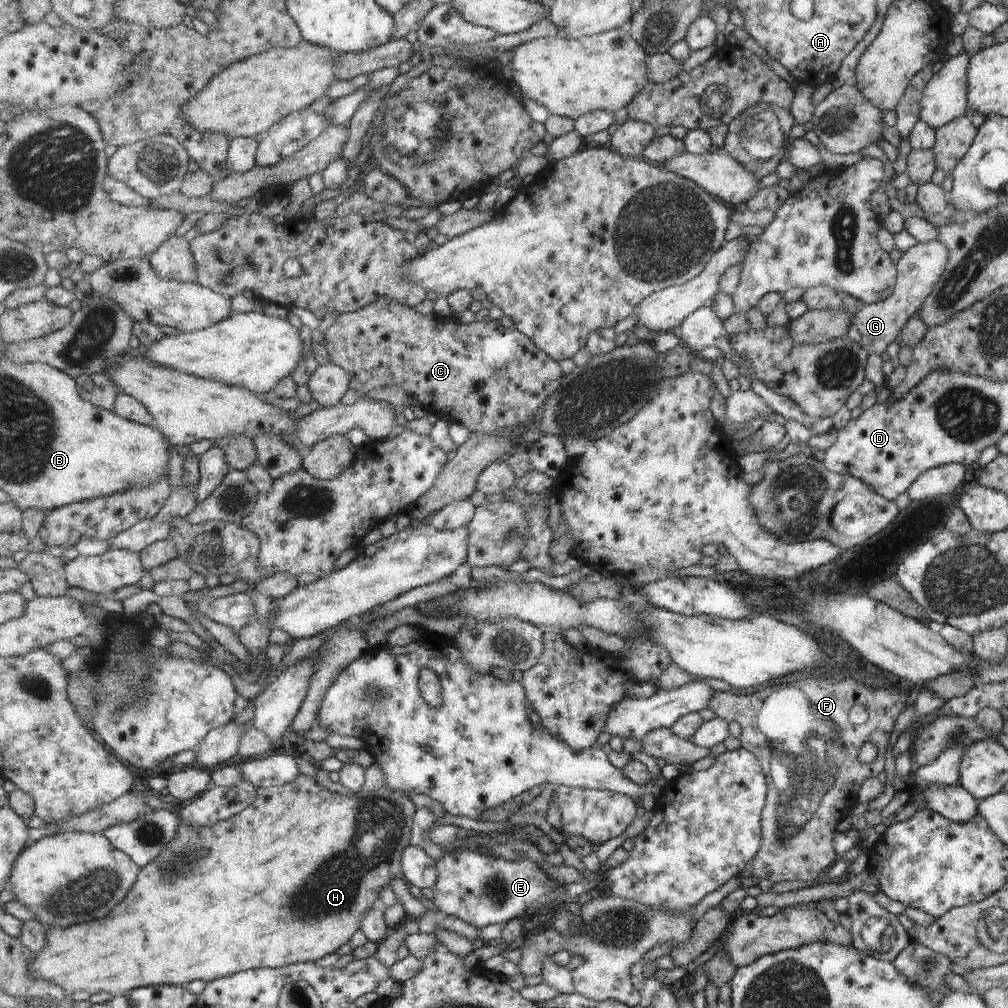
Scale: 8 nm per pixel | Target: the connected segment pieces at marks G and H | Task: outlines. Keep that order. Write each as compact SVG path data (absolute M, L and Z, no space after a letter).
M939 240L916 243L906 249L897 264L893 266L896 269L896 282L891 297L870 305L863 304L854 314L845 337L859 344L868 355L882 356L907 320L920 310L925 298L932 292L934 285L943 274L946 263L947 252Z
M299 774L294 782L286 786L259 788L255 801L230 820L203 829L195 829L181 820L178 836L173 840L170 849L139 872L139 882L135 884L135 890L111 912L111 916L107 916L105 920L93 920L89 924L83 922L71 928L47 928L49 932L46 946L41 953L35 954L30 963L30 974L34 980L46 981L60 987L69 998L75 992L86 992L89 995L107 992L113 997L123 997L133 990L147 986L186 986L194 980L211 983L252 969L277 969L292 963L317 962L345 946L353 938L353 934L360 930L363 914L379 904L382 889L394 879L404 878L402 853L410 846L417 810L411 798L390 790L387 786L371 793L363 791L355 796L343 796L329 792L312 777Z

